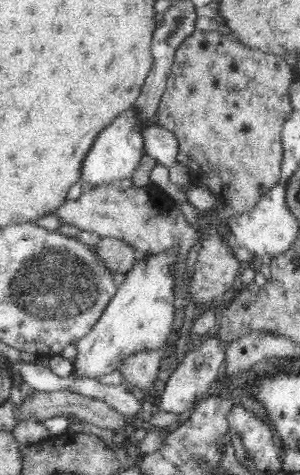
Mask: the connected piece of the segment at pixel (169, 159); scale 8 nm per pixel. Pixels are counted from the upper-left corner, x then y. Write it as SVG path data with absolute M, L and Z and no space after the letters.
M150 124L140 130L140 135L144 154L166 167L176 162L178 140L172 131L158 124Z

